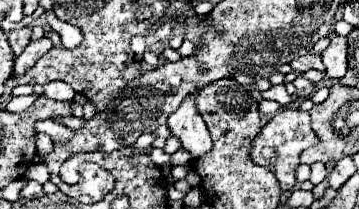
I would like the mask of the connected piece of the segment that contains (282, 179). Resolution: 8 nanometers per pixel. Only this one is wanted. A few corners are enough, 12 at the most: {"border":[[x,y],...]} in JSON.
{"border":[[281,108],[251,142],[283,192],[317,144],[309,112]]}

